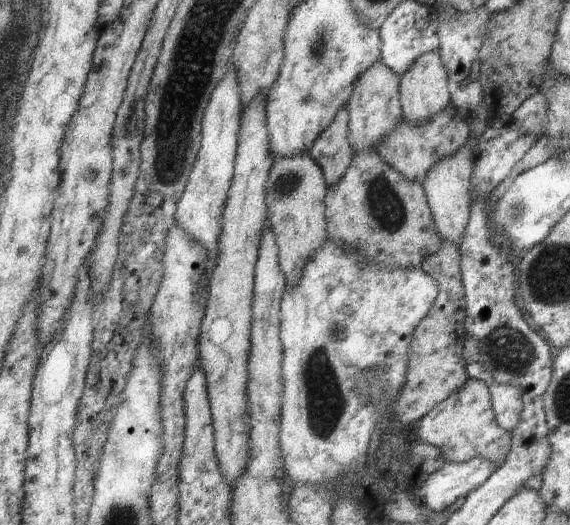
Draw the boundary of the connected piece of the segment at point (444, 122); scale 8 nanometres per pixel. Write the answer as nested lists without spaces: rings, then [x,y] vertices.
[[[452,103],[427,123],[416,125],[406,120],[401,122],[397,129],[382,141],[378,154],[408,180],[424,184],[431,168],[470,144],[471,137],[469,122],[464,118],[463,112]]]

